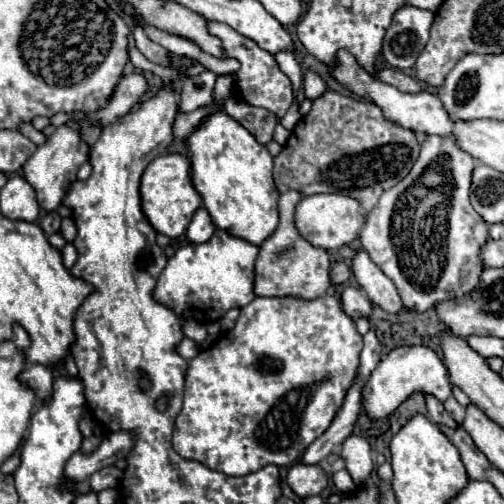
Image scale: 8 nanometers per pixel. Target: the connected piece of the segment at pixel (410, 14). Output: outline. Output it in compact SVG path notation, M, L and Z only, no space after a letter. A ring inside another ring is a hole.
M405 6L393 14L391 28L383 40L385 62L393 68L405 70L417 62L417 56L429 40L429 28L435 14Z

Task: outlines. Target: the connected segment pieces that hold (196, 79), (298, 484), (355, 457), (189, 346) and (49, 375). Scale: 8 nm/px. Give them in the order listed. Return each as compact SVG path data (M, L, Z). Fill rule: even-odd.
M203 70L197 76L185 78L179 96L179 112L193 112L201 106L209 106L213 102L213 84L215 72L211 70Z
M295 464L289 468L287 478L285 478L287 486L299 496L299 498L307 498L307 496L317 496L327 488L327 474L323 472L321 466L305 466L305 464Z
M347 436L341 448L341 456L347 464L347 472L351 474L353 482L357 486L365 486L373 472L373 460L371 460L371 446L361 436Z
M183 338L183 342L177 346L177 352L185 358L185 360L191 360L193 356L197 356L199 352L201 352L201 348L193 342L193 340L189 340L189 338Z
M29 364L23 374L21 380L27 382L35 392L39 400L47 400L51 396L51 386L53 386L53 370L43 366L43 364Z

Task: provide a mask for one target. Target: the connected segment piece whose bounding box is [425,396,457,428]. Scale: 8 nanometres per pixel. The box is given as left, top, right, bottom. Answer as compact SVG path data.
M425 396L425 400L427 400L427 410L429 410L429 416L431 416L433 422L445 424L445 426L451 426L451 428L457 428L457 422L445 412L443 404L435 396Z

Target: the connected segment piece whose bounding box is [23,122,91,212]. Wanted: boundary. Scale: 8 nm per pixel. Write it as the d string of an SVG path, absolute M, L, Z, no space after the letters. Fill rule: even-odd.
M73 122L57 126L55 132L51 136L47 136L47 140L41 146L37 146L37 150L31 154L31 158L23 164L23 174L25 174L25 180L35 188L39 206L43 210L51 212L61 204L65 192L75 182L79 166L89 160L89 152L91 152L89 144L83 142L81 132L79 132L79 128L73 126Z

